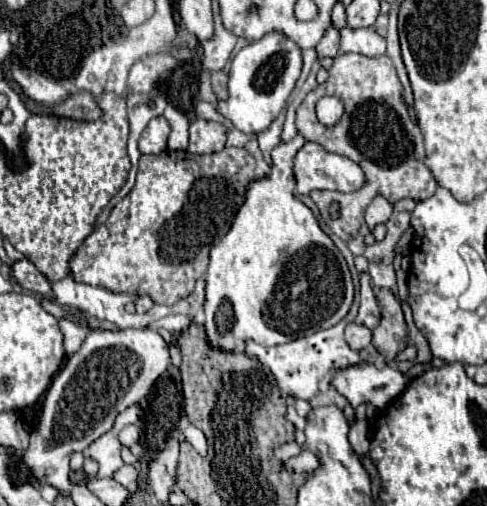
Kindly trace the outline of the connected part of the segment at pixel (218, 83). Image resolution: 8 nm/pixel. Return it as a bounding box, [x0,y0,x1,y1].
[212,70,228,100]

